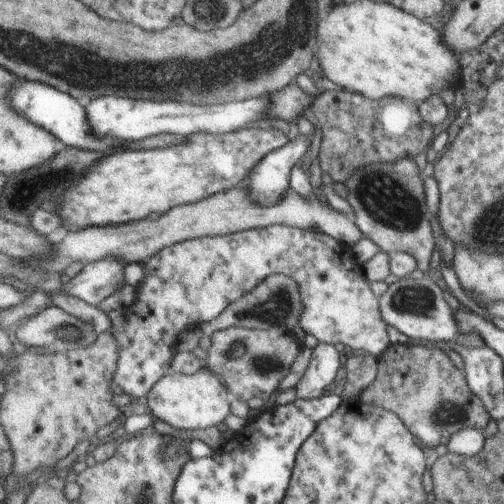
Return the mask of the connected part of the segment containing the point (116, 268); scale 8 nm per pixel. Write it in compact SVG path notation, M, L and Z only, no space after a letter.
M115 256L85 263L73 271L71 280L62 284L61 289L95 307L125 284L123 269L126 265Z

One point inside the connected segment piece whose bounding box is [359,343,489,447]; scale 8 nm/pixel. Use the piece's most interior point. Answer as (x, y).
(422, 387)

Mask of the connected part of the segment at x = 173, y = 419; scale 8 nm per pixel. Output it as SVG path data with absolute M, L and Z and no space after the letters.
M200 368L190 375L168 372L153 387L146 396L146 406L156 419L165 422L180 430L203 429L213 424L219 424L227 412L227 390L221 386L221 382L205 368Z

